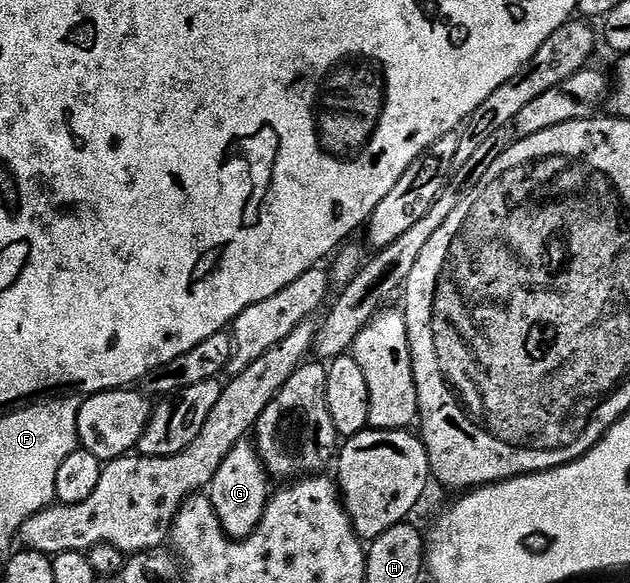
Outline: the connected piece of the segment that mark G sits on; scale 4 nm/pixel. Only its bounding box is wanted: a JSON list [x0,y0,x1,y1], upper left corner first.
[209,438,269,539]

